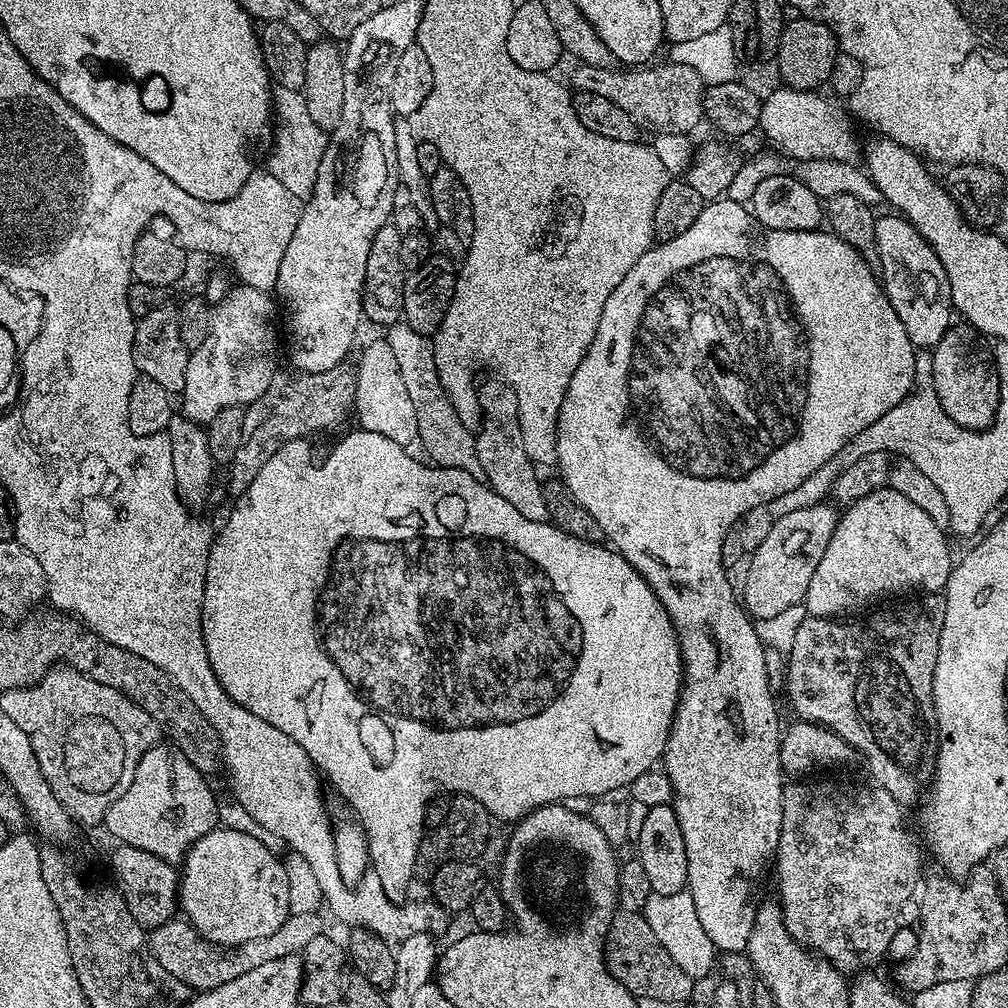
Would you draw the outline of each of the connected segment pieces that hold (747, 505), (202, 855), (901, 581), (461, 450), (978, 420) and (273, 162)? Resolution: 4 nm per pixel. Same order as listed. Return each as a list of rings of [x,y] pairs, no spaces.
[[[719,198],[705,203],[702,214],[698,214],[698,218],[694,222],[694,226],[690,226],[690,230],[682,230],[682,234],[678,234],[678,238],[665,240],[649,248],[646,254],[642,254],[642,258],[638,258],[638,262],[634,262],[630,274],[626,274],[626,278],[622,278],[622,282],[618,282],[618,290],[614,290],[614,294],[610,294],[610,298],[606,298],[606,307],[602,309],[602,318],[598,322],[594,342],[590,342],[590,350],[582,358],[578,370],[574,370],[574,378],[570,378],[570,386],[566,390],[566,398],[562,402],[562,410],[558,418],[558,450],[556,451],[556,464],[558,469],[560,468],[559,479],[568,488],[568,493],[582,506],[586,506],[586,510],[590,510],[594,522],[598,522],[598,526],[602,526],[605,541],[615,551],[619,552],[622,558],[626,558],[626,562],[630,562],[630,566],[634,566],[636,573],[652,587],[654,594],[660,599],[669,618],[672,619],[677,636],[680,637],[680,657],[684,659],[684,683],[680,685],[680,701],[676,707],[676,716],[672,720],[672,729],[664,747],[662,771],[667,774],[672,783],[678,826],[682,826],[682,842],[686,842],[686,874],[688,875],[686,890],[694,898],[694,910],[698,910],[698,919],[702,921],[702,930],[706,930],[706,938],[710,938],[710,942],[720,954],[744,952],[747,943],[750,942],[750,932],[754,928],[757,910],[757,905],[752,904],[752,899],[755,898],[756,887],[760,884],[759,876],[767,868],[769,871],[778,850],[778,838],[782,834],[782,794],[786,783],[786,773],[780,767],[782,724],[780,728],[780,712],[776,709],[776,700],[772,697],[771,686],[768,685],[768,660],[764,657],[766,647],[760,640],[759,634],[756,633],[753,617],[746,613],[743,603],[738,599],[737,589],[735,592],[731,582],[724,577],[724,539],[726,541],[729,539],[733,526],[740,523],[741,518],[747,512],[755,508],[763,508],[774,498],[782,498],[782,494],[794,490],[794,486],[799,486],[805,478],[810,478],[810,474],[814,474],[814,470],[818,470],[818,466],[830,462],[830,458],[834,458],[834,454],[838,454],[838,450],[842,450],[842,446],[846,446],[846,442],[850,442],[850,438],[854,438],[854,434],[866,430],[866,426],[870,426],[870,422],[878,422],[878,418],[882,418],[882,414],[886,414],[886,410],[894,410],[894,406],[898,406],[898,402],[907,398],[913,391],[912,383],[916,380],[916,356],[918,356],[917,349],[913,348],[910,342],[906,326],[902,326],[898,314],[894,314],[894,306],[890,306],[888,295],[884,292],[884,285],[878,279],[877,273],[850,245],[842,242],[842,238],[833,236],[828,230],[814,232],[770,230],[762,227],[743,203]]]
[[[217,826],[184,857],[178,904],[188,923],[205,940],[231,946],[274,934],[290,914],[289,891],[281,857],[270,854],[250,834]]]
[[[885,486],[866,494],[866,498],[858,498],[853,504],[847,505],[839,513],[834,530],[834,538],[830,538],[830,546],[826,546],[826,554],[822,554],[822,562],[818,562],[818,570],[814,570],[814,578],[810,578],[810,590],[806,594],[803,605],[807,608],[808,616],[820,616],[824,620],[847,617],[847,612],[856,612],[859,608],[867,606],[871,600],[879,596],[894,596],[898,592],[912,592],[908,594],[940,594],[948,584],[948,579],[954,567],[954,555],[948,549],[948,540],[944,537],[942,529],[936,525],[936,520],[920,504],[915,504],[904,492],[899,492],[893,486]]]
[[[403,322],[391,325],[387,332],[388,345],[390,350],[394,350],[398,367],[402,370],[406,391],[410,393],[410,399],[414,405],[416,417],[418,417],[418,434],[420,435],[418,444],[419,447],[424,447],[425,454],[423,453],[423,455],[435,467],[466,470],[466,474],[470,474],[470,478],[484,480],[484,471],[478,462],[476,453],[476,437],[473,429],[466,427],[462,418],[458,418],[446,390],[438,378],[438,366],[434,362],[434,346],[431,339]]]
[[[967,322],[953,323],[931,349],[932,388],[940,411],[955,427],[983,432],[994,422],[1000,401],[1000,376],[993,357],[983,348],[981,337]]]
[[[279,87],[272,90],[272,146],[266,153],[266,171],[274,174],[294,198],[301,202],[309,200],[314,190],[314,182],[318,182],[318,165],[322,163],[322,154],[326,154],[329,133],[310,118],[310,109],[306,107],[303,91],[295,92]]]

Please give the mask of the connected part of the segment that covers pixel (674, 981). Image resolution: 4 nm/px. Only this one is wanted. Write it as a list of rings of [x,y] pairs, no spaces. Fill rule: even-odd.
[[[617,911],[606,937],[606,959],[610,974],[622,986],[626,986],[632,996],[658,998],[658,1002],[670,1002],[673,1006],[686,1003],[692,996],[692,977],[676,965],[670,954],[666,954],[654,930],[650,930],[650,922],[646,922],[639,911]]]

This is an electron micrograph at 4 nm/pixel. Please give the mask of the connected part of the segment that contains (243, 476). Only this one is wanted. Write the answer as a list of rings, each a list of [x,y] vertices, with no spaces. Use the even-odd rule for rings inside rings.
[[[341,366],[334,370],[318,370],[317,372],[297,372],[295,370],[277,371],[276,376],[266,386],[266,394],[244,408],[245,422],[242,425],[242,440],[234,453],[230,463],[232,477],[228,480],[229,497],[240,496],[254,482],[258,470],[282,450],[282,446],[303,441],[303,436],[312,436],[315,432],[324,432],[327,428],[336,427],[342,420],[350,416],[353,411],[352,403],[356,397],[356,374],[351,367]]]

